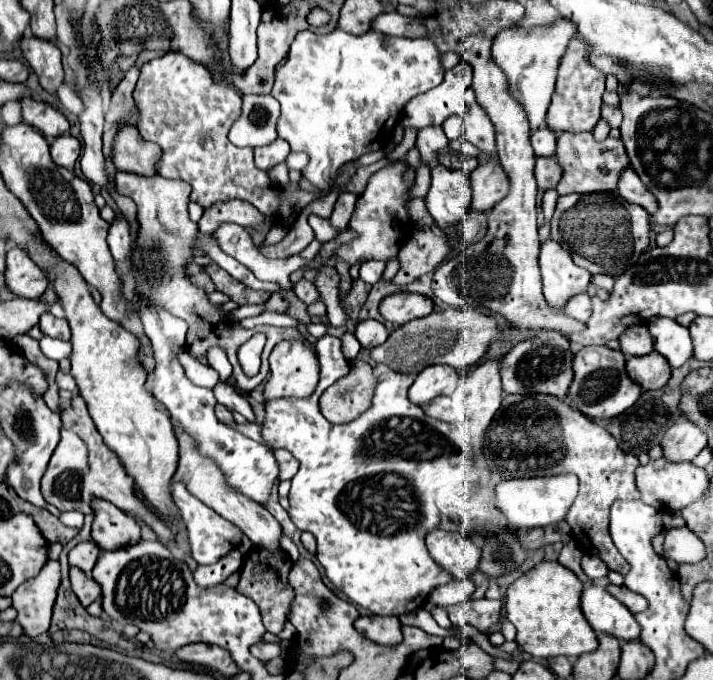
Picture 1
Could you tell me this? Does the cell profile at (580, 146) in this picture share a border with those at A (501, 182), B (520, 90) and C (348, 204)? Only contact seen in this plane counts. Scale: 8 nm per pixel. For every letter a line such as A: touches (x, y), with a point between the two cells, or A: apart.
A: apart
B: apart
C: apart

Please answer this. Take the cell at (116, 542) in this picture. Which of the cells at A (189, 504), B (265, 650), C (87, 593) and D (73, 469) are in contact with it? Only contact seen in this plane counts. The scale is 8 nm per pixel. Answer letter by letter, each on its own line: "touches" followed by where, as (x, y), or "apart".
A: apart
B: apart
C: apart
D: touches (116, 507)

